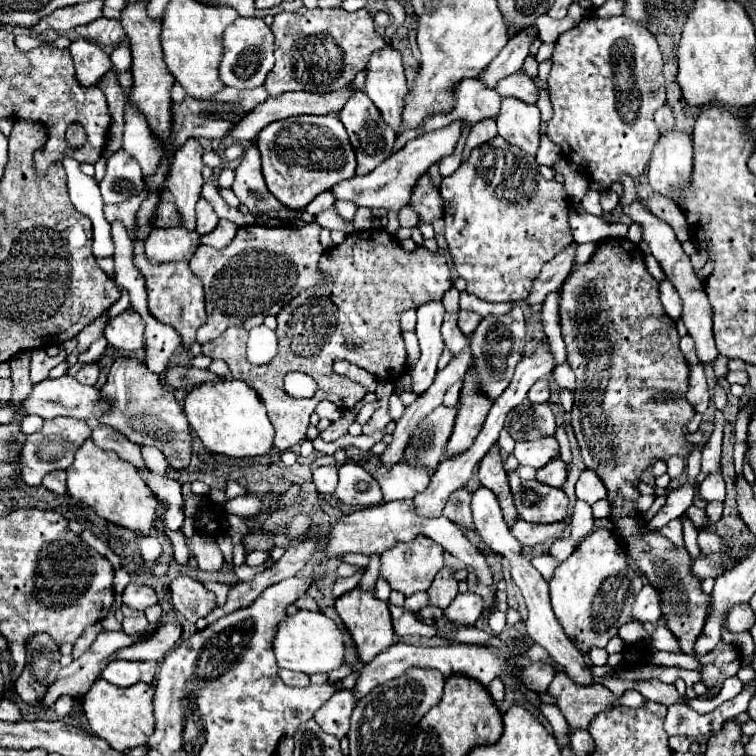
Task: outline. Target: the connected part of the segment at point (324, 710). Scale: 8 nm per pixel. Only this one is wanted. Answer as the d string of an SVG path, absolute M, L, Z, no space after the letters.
M336 691L316 711L314 719L326 733L342 739L350 729L350 713L352 713L354 705L356 705L356 699L354 699L352 691Z

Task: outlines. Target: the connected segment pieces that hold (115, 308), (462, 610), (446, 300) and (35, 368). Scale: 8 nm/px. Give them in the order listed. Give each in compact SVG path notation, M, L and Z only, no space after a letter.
M121 289L121 297L120 299L109 309L107 314L106 324L116 317L118 314L123 312L130 305L130 299L128 292L125 289Z
M458 593L456 599L452 601L452 605L444 611L444 615L450 621L456 621L458 625L474 625L478 621L478 617L484 611L484 601L480 595L476 593Z
M452 287L452 289L448 289L446 293L444 293L444 297L442 297L442 303L444 303L444 307L446 307L446 311L454 311L454 313L458 313L458 291Z
M60 347L60 353L56 357L48 357L44 349L34 349L32 351L32 363L30 363L30 379L32 379L32 383L44 381L48 377L48 371L52 367L56 367L58 363L62 363L64 359L66 359L64 347Z

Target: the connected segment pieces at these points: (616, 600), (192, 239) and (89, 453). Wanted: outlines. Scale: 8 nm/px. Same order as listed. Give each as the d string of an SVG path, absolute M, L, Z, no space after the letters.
M598 529L556 567L550 579L552 609L566 637L582 653L588 653L592 647L606 647L608 641L618 635L618 627L632 621L630 609L642 585L642 577L628 567L626 549L618 543L614 533Z
M178 227L152 229L144 239L146 257L154 265L168 261L190 261L198 245L198 233L186 233L186 229Z
M86 439L74 457L74 463L66 469L66 473L68 493L74 499L90 505L100 517L144 535L152 529L154 497L150 497L150 487L134 471L134 467L126 465L126 461L122 461L114 451L100 449L92 439Z

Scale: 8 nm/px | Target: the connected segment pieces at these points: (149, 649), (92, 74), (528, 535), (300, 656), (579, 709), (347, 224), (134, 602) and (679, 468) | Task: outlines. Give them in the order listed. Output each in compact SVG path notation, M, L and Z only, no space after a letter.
M164 623L148 639L132 645L130 649L122 649L122 653L118 653L118 659L126 659L126 661L160 661L160 659L164 659L164 655L170 649L176 647L182 633L184 633L182 625Z
M86 39L72 41L68 47L76 65L76 77L84 87L96 87L100 79L110 71L110 57L94 43Z
M518 519L512 527L510 527L510 533L522 543L522 545L540 545L548 539L558 539L564 531L564 525L558 523L558 525L530 525L522 519Z
M298 609L294 615L288 615L284 621L276 625L276 635L272 641L274 655L282 669L302 671L302 673L328 673L338 669L344 659L344 643L342 631L336 627L332 619L328 619L320 611L304 611Z
M562 671L550 683L548 695L558 699L556 707L566 717L570 729L586 729L598 713L618 699L606 687L576 687Z
M334 206L323 213L316 215L314 221L321 227L328 228L330 231L339 230L346 235L349 235L354 231L352 222L344 220L339 214L337 214Z
M128 583L126 585L126 589L122 593L122 601L126 605L130 605L132 609L140 609L140 611L158 603L156 591L148 585L138 585L138 583Z
M670 457L668 461L666 461L666 465L668 465L668 475L674 479L674 477L680 477L682 475L682 471L684 471L684 459L682 457Z

